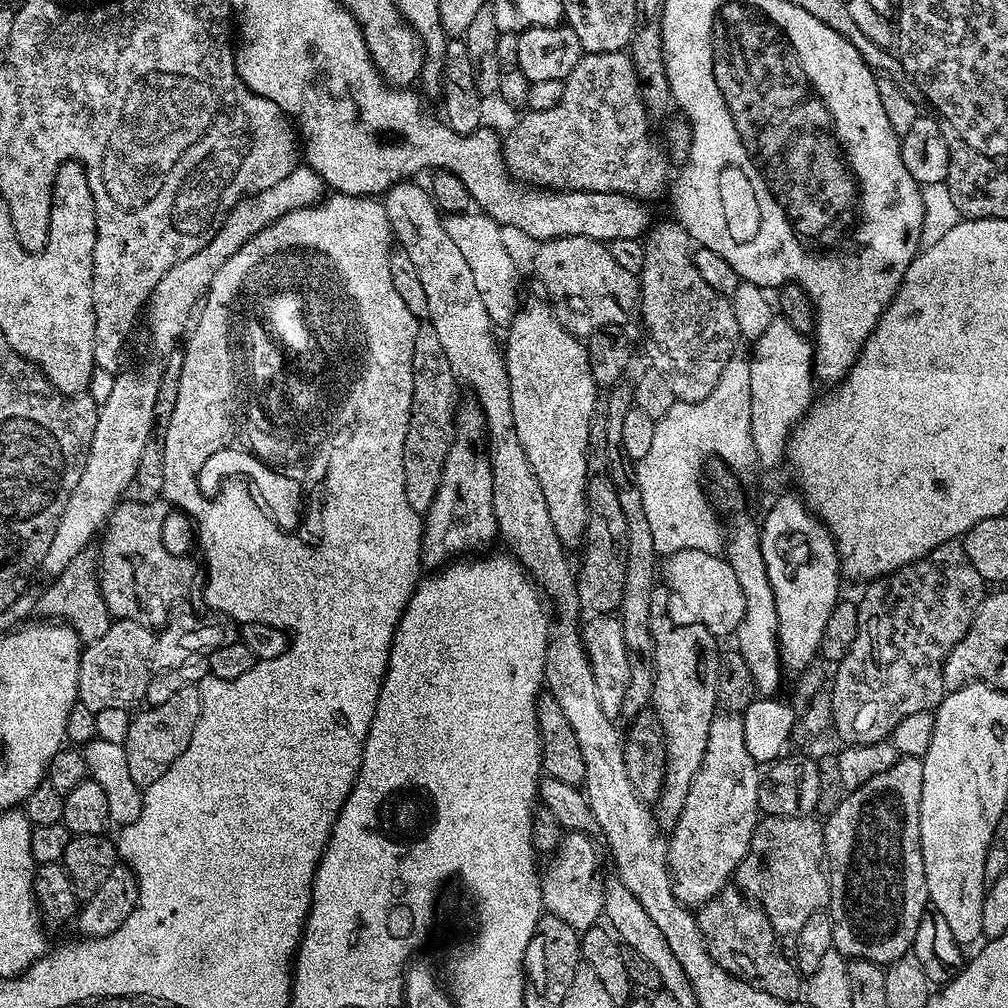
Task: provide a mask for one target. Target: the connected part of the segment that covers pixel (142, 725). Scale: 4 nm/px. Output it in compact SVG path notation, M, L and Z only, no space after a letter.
M187 687L178 690L172 698L161 705L145 707L145 712L136 712L130 722L130 734L126 734L123 744L126 750L126 763L134 782L140 789L149 788L186 750L194 734L194 726L200 717L202 697L199 687Z

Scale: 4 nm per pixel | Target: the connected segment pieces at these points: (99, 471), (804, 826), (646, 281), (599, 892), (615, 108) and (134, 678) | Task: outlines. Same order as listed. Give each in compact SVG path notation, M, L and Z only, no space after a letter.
M297 166L290 170L290 174L286 174L286 178L274 182L274 186L251 193L236 203L221 220L220 229L216 231L214 238L210 238L210 242L202 246L198 254L182 258L182 262L170 266L170 270L162 274L146 305L148 344L152 347L153 356L141 368L125 367L115 373L113 380L116 381L109 386L104 404L102 400L99 405L98 426L94 426L94 438L90 442L82 478L78 478L78 486L74 486L74 494L70 494L66 510L62 510L58 530L54 530L54 542L50 542L50 550L46 550L42 568L49 572L49 577L54 578L62 570L66 570L66 566L70 566L70 562L80 551L93 543L96 531L98 536L117 504L121 503L125 495L123 492L131 486L136 471L139 468L141 471L146 460L148 440L153 432L154 402L157 401L164 361L185 339L190 328L188 315L192 311L195 313L198 305L207 297L214 282L214 274L218 274L218 270L222 270L222 266L226 266L226 262L230 262L230 258L238 254L242 245L250 242L250 238L254 238L265 226L294 210L313 208L325 196L326 185L323 178L310 167Z
M764 816L753 832L748 853L745 854L745 857L741 860L741 864L736 868L734 884L749 900L763 910L766 914L766 918L770 918L777 937L785 938L784 936L788 936L788 938L795 938L798 934L798 930L802 930L802 925L806 923L806 918L810 918L810 914L823 912L828 906L828 870L826 867L826 857L824 855L824 824L812 816Z
M667 218L661 224L656 224L643 237L642 243L644 246L644 265L638 273L638 283L640 285L640 303L638 305L639 315L644 315L644 324L648 327L648 333L644 336L644 348L648 351L647 363L651 367L660 371L670 382L670 390L674 390L677 400L685 400L686 402L698 402L702 398L706 398L714 390L714 386L718 386L718 378L722 374L722 370L726 366L726 362L737 351L736 340L741 339L740 331L738 330L738 322L734 322L734 314L732 313L732 302L727 296L722 296L710 286L706 286L706 281L702 279L702 274L698 274L698 266L692 261L694 251L694 241L688 236L688 231L680 224L676 223L675 219Z
M568 832L560 842L552 862L541 873L540 898L543 909L583 932L599 923L604 908L604 882L597 876L598 852L585 832Z
M627 51L581 55L578 66L574 66L563 83L564 93L553 109L525 111L525 116L509 130L508 137L503 137L504 161L509 174L525 185L562 192L617 192L620 198L632 195L648 200L663 188L665 191L670 180L669 161L661 145L659 148L652 141L652 128L648 125L650 117L640 97L634 62Z
M113 622L110 630L98 638L98 642L87 645L80 653L76 687L79 703L85 704L92 712L106 710L110 706L131 709L132 704L141 703L148 689L155 641L153 629L138 622Z

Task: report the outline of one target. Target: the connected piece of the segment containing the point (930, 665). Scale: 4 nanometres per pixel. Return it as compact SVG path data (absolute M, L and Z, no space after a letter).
M951 540L938 546L930 555L902 566L891 576L882 576L867 585L864 597L858 600L858 634L854 646L835 665L830 703L831 727L836 728L845 745L873 744L891 737L894 726L906 714L918 714L935 709L944 699L942 682L944 660L962 642L970 630L970 622L986 595L986 582L966 558L963 543Z

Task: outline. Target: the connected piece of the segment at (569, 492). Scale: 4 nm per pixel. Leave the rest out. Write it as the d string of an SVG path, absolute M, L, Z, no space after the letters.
M537 298L519 305L512 323L507 325L508 341L503 341L504 369L510 382L510 406L514 410L514 430L526 458L542 486L546 506L550 510L550 522L565 549L579 549L587 530L587 444L590 438L590 420L596 413L598 386L590 374L587 347L581 337L574 336L558 322L547 300Z

